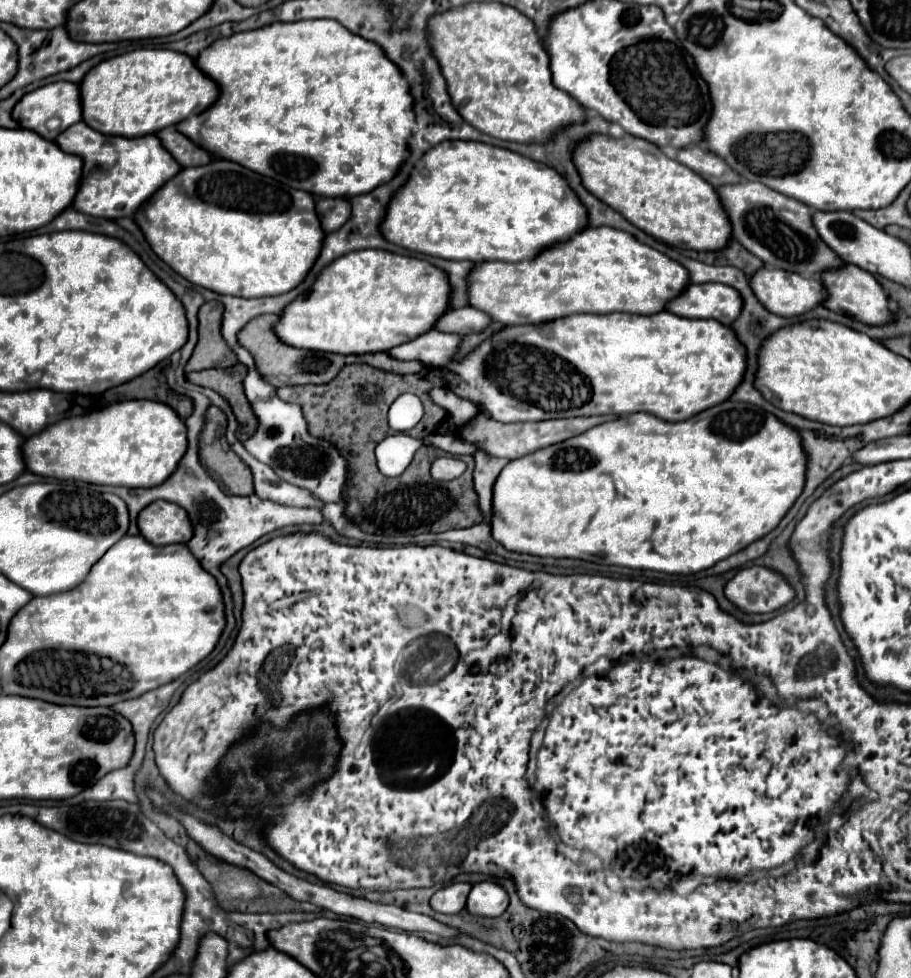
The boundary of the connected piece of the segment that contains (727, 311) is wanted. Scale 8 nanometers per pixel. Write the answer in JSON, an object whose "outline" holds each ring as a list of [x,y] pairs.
{"outline":[[[719,283],[691,285],[681,297],[667,305],[667,311],[687,319],[715,319],[731,325],[731,321],[739,317],[739,293]]]}

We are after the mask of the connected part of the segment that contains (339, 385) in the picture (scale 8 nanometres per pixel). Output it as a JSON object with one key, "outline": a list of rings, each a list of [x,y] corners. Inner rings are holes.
{"outline":[[[363,363],[363,365],[343,367],[341,373],[327,385],[281,387],[277,389],[277,395],[283,401],[299,403],[309,423],[309,431],[317,437],[329,439],[333,445],[337,445],[341,455],[351,461],[353,477],[343,491],[343,497],[347,503],[345,513],[351,519],[355,519],[355,523],[363,531],[389,537],[389,535],[441,533],[447,529],[471,527],[483,521],[477,493],[473,489],[473,469],[475,469],[473,457],[463,457],[463,461],[467,463],[467,471],[453,481],[435,481],[431,477],[429,473],[431,463],[437,457],[445,455],[445,451],[431,445],[419,447],[411,465],[399,477],[385,477],[377,469],[377,461],[373,453],[377,443],[389,435],[395,435],[395,431],[387,423],[387,411],[391,403],[403,393],[413,393],[421,399],[421,403],[425,405],[425,415],[411,431],[407,431],[407,435],[423,439],[431,433],[437,433],[437,429],[441,427],[441,421],[447,419],[447,411],[437,403],[433,403],[429,391],[433,387],[447,387],[447,385],[449,381],[445,381],[443,371],[435,367],[425,367],[417,375],[393,375]],[[365,385],[375,385],[379,389],[377,399],[365,401],[361,397],[361,389]]]}

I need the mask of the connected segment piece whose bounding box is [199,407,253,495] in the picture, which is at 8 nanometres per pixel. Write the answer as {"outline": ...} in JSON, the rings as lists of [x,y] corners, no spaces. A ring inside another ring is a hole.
{"outline":[[[209,407],[207,425],[201,433],[201,443],[199,443],[199,461],[227,495],[253,495],[251,469],[241,461],[237,453],[231,453],[231,447],[227,445],[227,439],[225,439],[225,427],[227,427],[225,413],[219,407]]]}

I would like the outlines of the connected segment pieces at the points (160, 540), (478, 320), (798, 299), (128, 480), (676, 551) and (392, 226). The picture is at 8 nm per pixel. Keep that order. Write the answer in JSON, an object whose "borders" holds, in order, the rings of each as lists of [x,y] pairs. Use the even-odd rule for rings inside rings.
{"borders":[[[[155,501],[147,505],[137,519],[141,535],[155,547],[187,543],[193,537],[193,525],[187,511],[175,503]]],[[[463,307],[463,309],[451,309],[447,311],[435,325],[439,331],[447,333],[459,333],[459,335],[469,335],[469,333],[479,333],[491,325],[491,319],[487,313],[479,313],[479,309]]],[[[763,267],[751,277],[751,287],[761,301],[763,307],[767,307],[771,313],[781,315],[781,317],[797,317],[803,315],[815,307],[819,307],[825,301],[825,287],[823,283],[815,279],[801,277],[799,273],[787,273],[783,269],[769,269]]],[[[119,401],[81,417],[69,417],[29,437],[23,445],[27,471],[95,485],[155,487],[167,481],[187,451],[187,425],[165,403]]],[[[723,401],[679,423],[669,423],[649,413],[633,413],[617,421],[607,421],[605,425],[597,425],[587,433],[571,437],[569,441],[563,441],[559,445],[551,445],[547,449],[539,449],[537,453],[509,461],[493,489],[495,503],[493,503],[491,527],[493,527],[493,537],[509,551],[529,553],[539,557],[575,557],[575,559],[585,559],[601,565],[651,569],[669,575],[679,575],[679,573],[691,575],[713,567],[717,561],[723,561],[743,551],[751,543],[771,533],[803,493],[803,481],[807,481],[807,453],[803,453],[803,445],[799,445],[799,433],[795,433],[795,429],[787,429],[787,425],[783,425],[783,421],[779,421],[773,413],[757,409],[755,405]]],[[[443,141],[429,149],[415,165],[407,185],[399,189],[387,207],[381,233],[391,243],[455,261],[507,261],[519,263],[541,255],[555,243],[563,243],[589,227],[589,215],[577,193],[553,167],[527,159],[509,149],[475,141]]]]}

